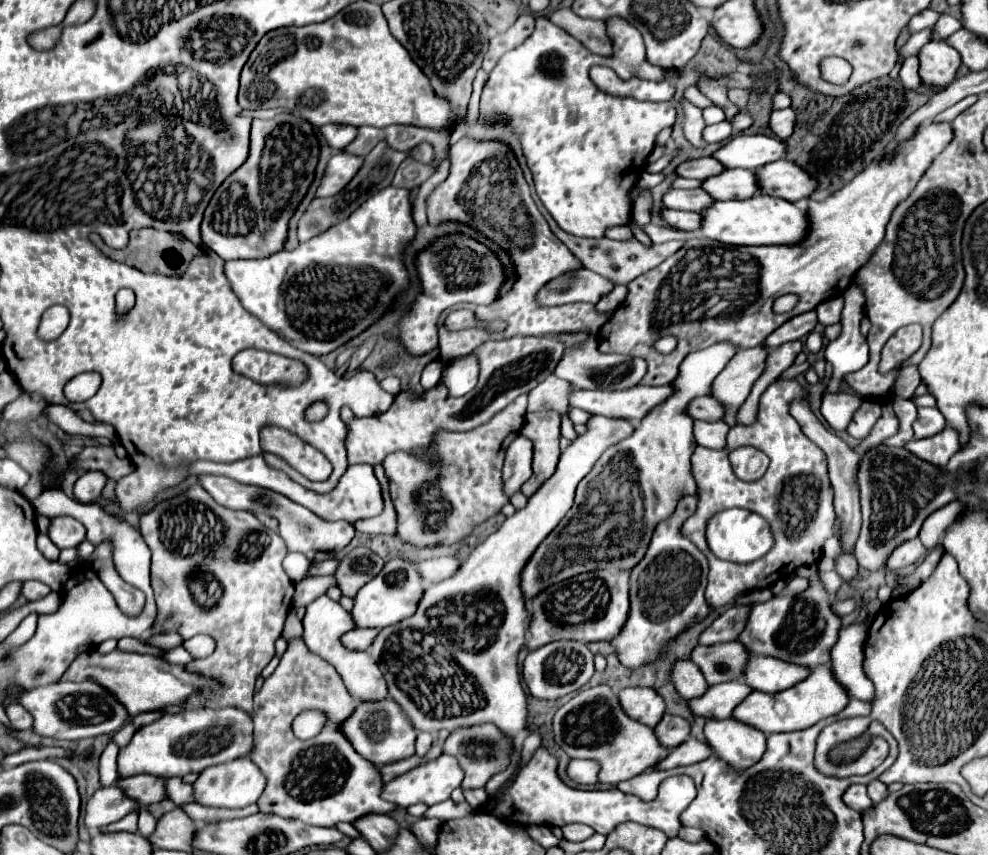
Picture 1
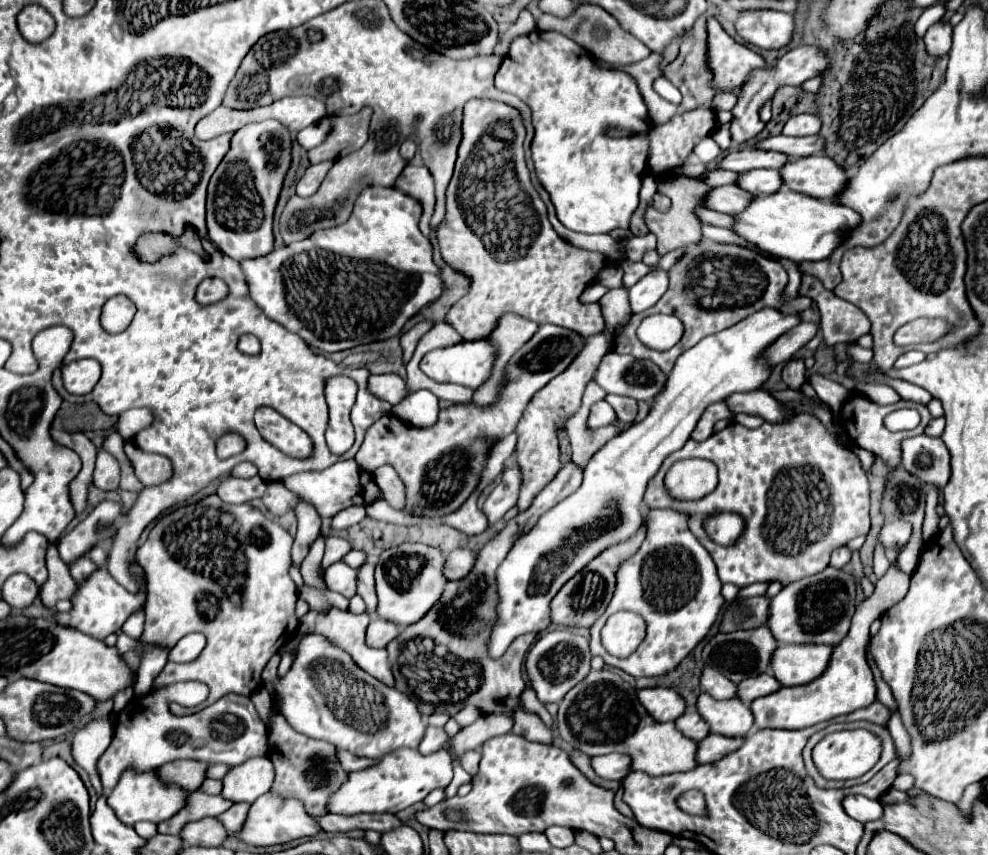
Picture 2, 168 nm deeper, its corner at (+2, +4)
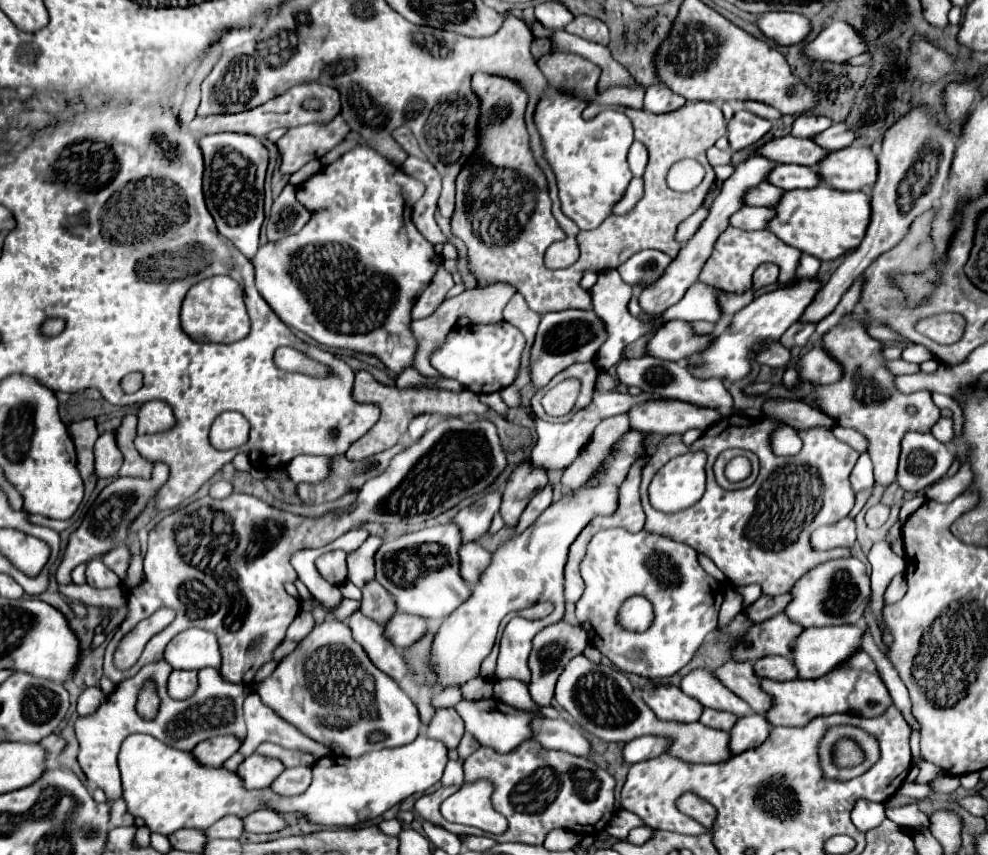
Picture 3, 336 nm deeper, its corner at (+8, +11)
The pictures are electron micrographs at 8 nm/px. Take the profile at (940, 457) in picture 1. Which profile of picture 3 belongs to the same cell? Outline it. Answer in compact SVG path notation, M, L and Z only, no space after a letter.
M909 431L901 441L897 483L907 491L921 491L939 481L951 467L953 453L931 433Z

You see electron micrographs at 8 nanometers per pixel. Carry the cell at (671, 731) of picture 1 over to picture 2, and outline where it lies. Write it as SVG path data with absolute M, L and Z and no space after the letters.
M687 710L685 718L677 718L675 724L691 740L699 742L699 740L703 740L703 736L709 736L709 726L705 724L705 720L701 718L701 714L697 710Z

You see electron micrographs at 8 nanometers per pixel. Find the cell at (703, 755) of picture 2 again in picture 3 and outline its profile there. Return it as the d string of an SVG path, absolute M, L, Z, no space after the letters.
M747 715L741 717L729 731L729 751L741 753L743 749L751 749L767 739L771 725L763 715Z

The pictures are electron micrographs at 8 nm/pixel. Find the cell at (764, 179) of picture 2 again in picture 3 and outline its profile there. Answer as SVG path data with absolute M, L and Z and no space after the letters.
M775 165L769 175L767 183L779 187L779 189L811 189L819 185L819 175L813 167L803 167L803 165Z

